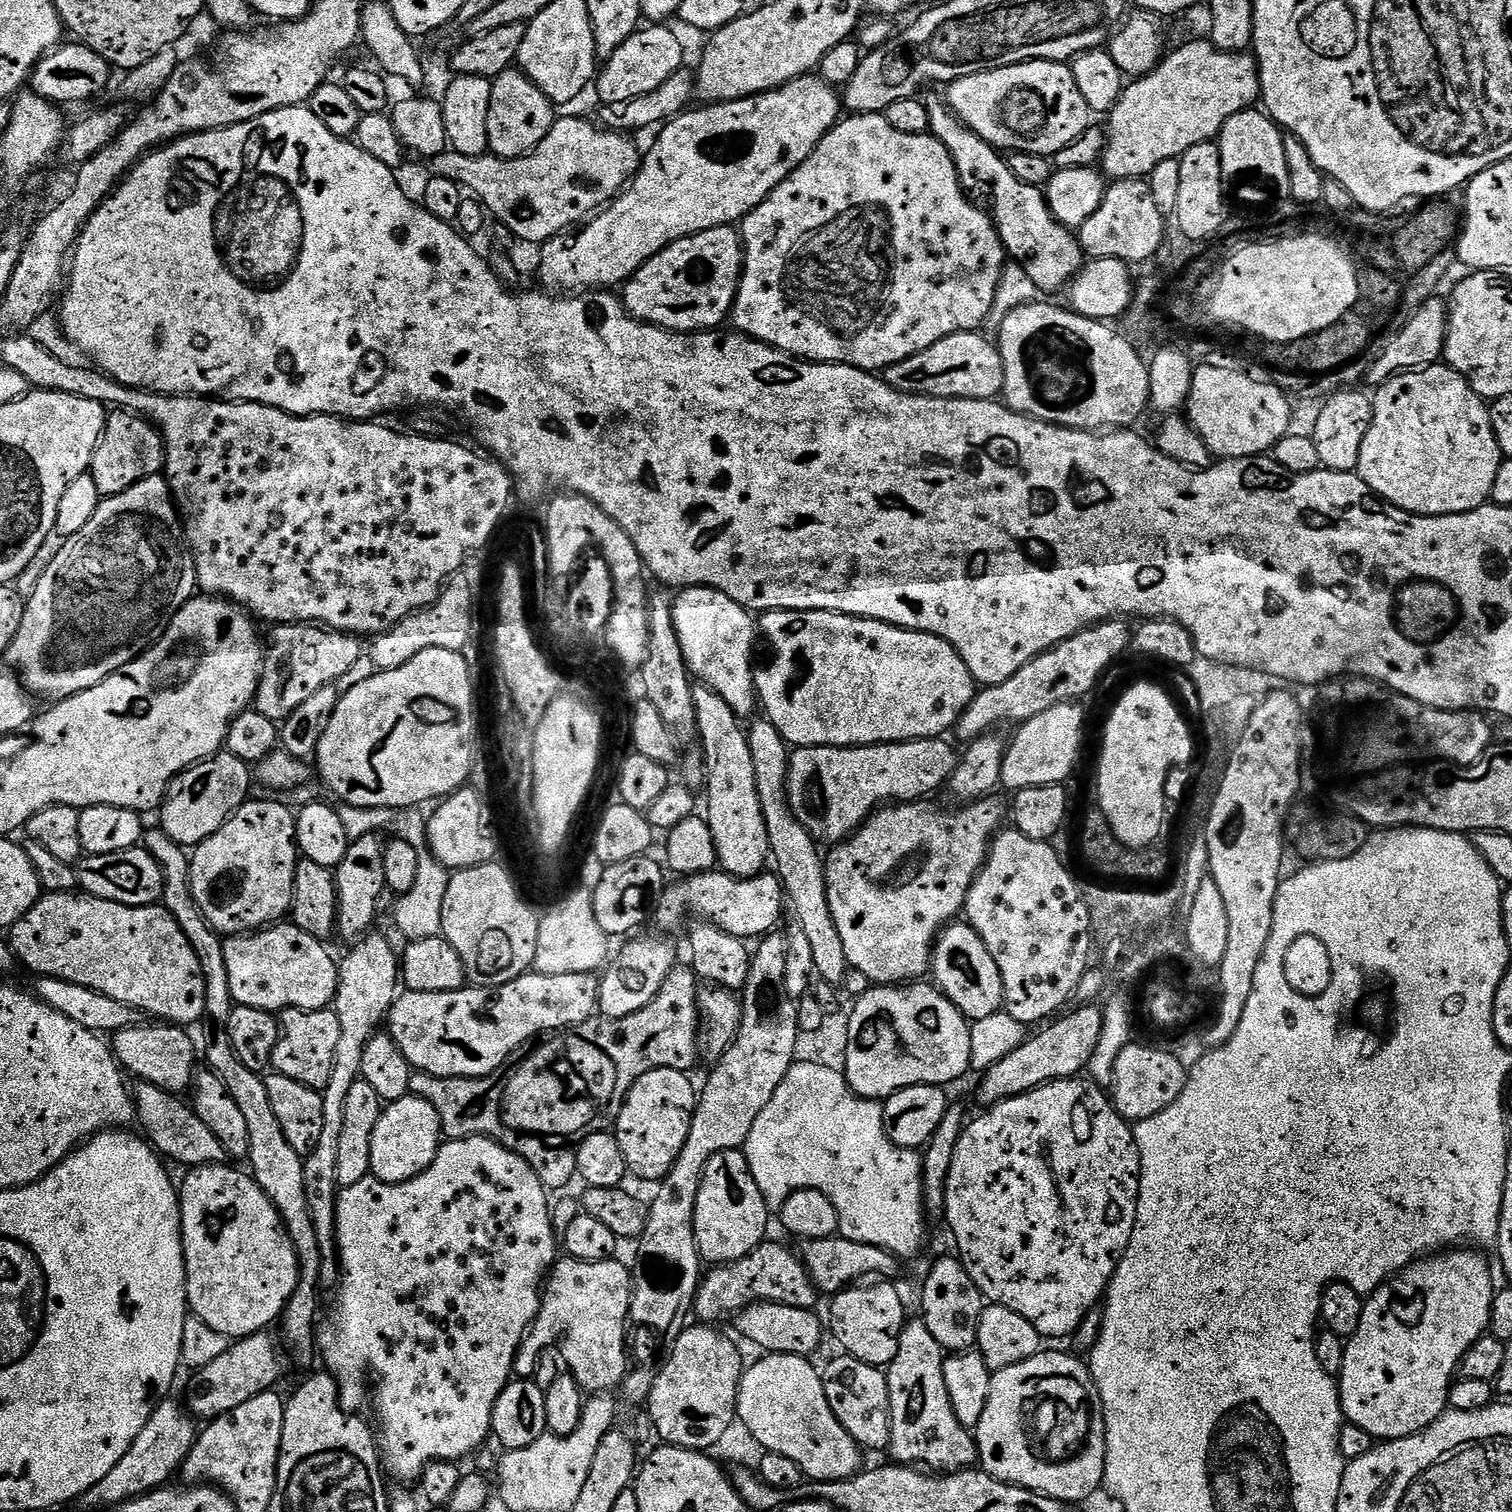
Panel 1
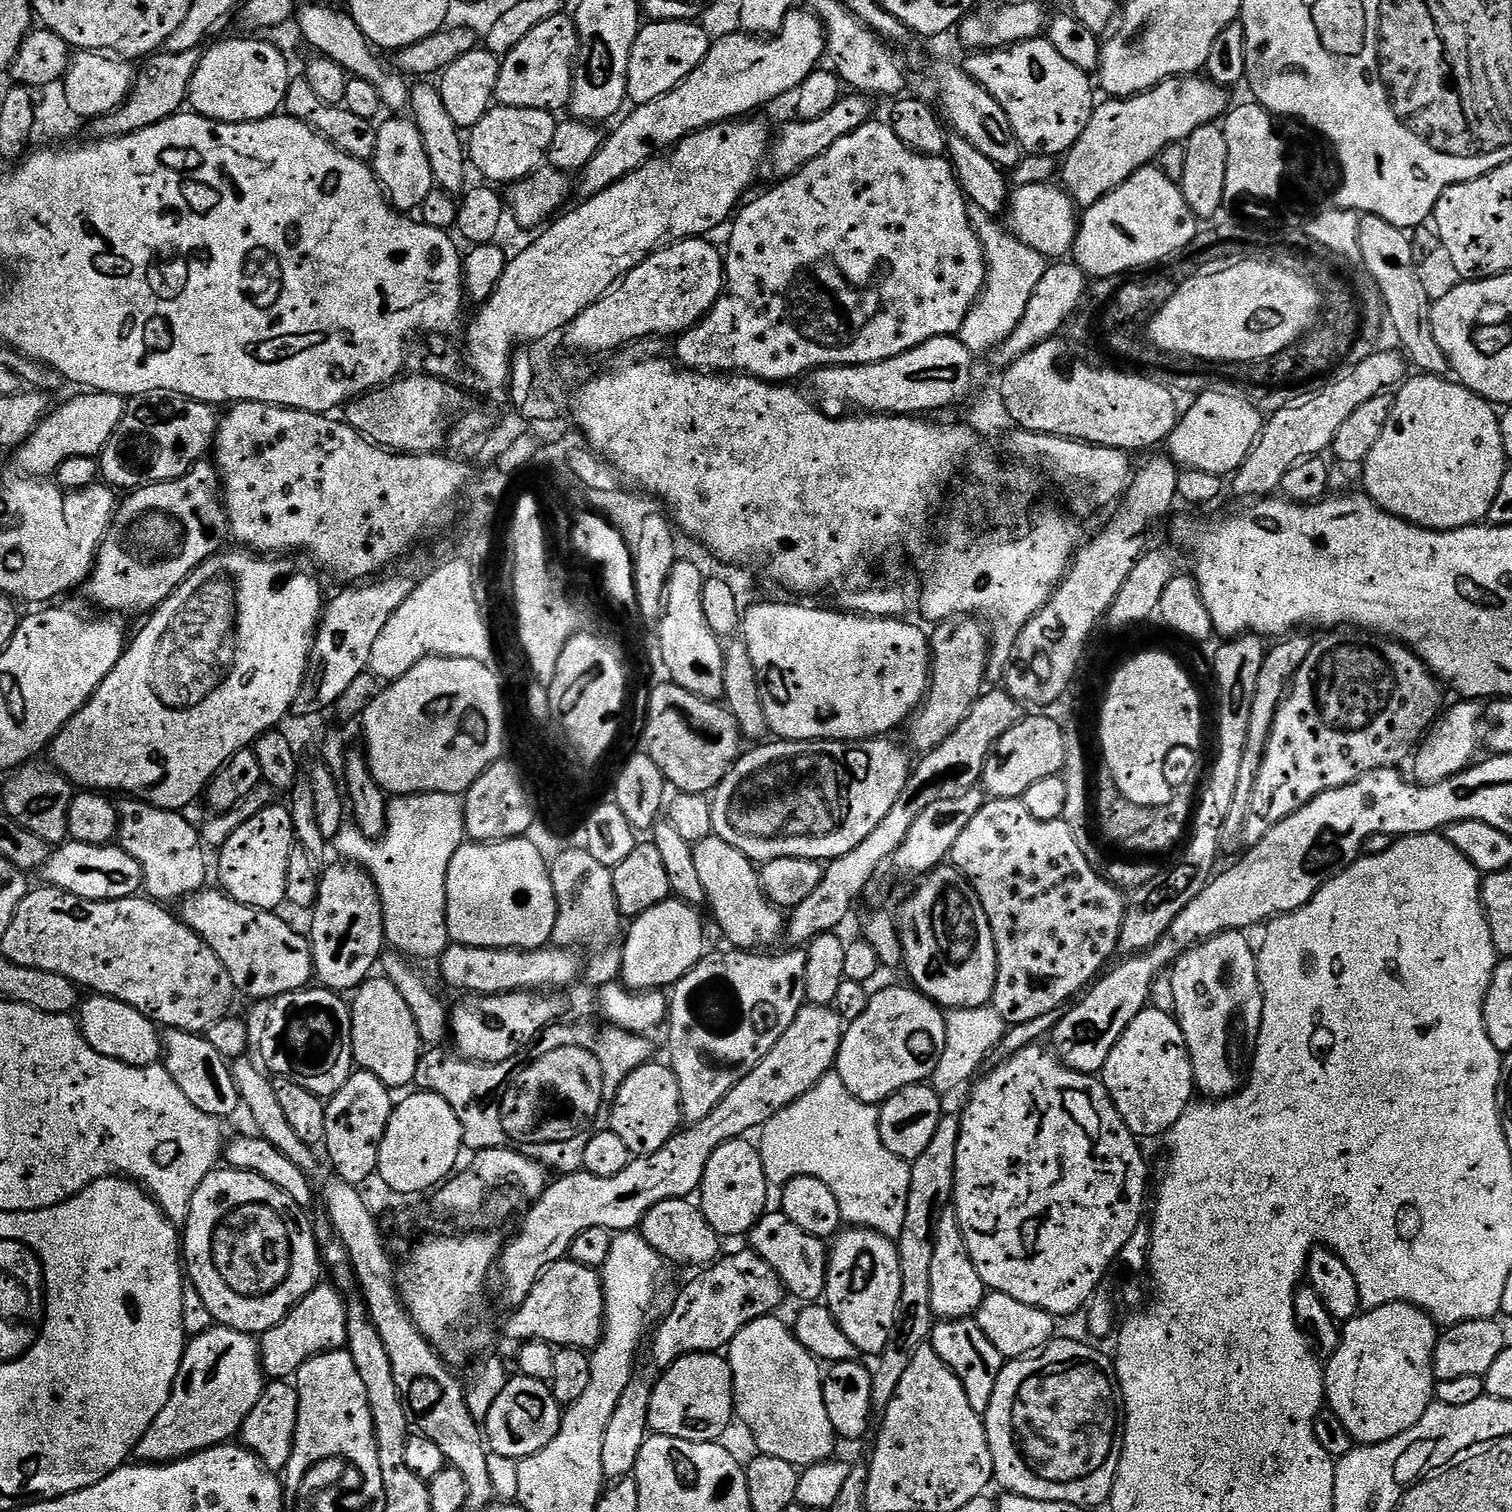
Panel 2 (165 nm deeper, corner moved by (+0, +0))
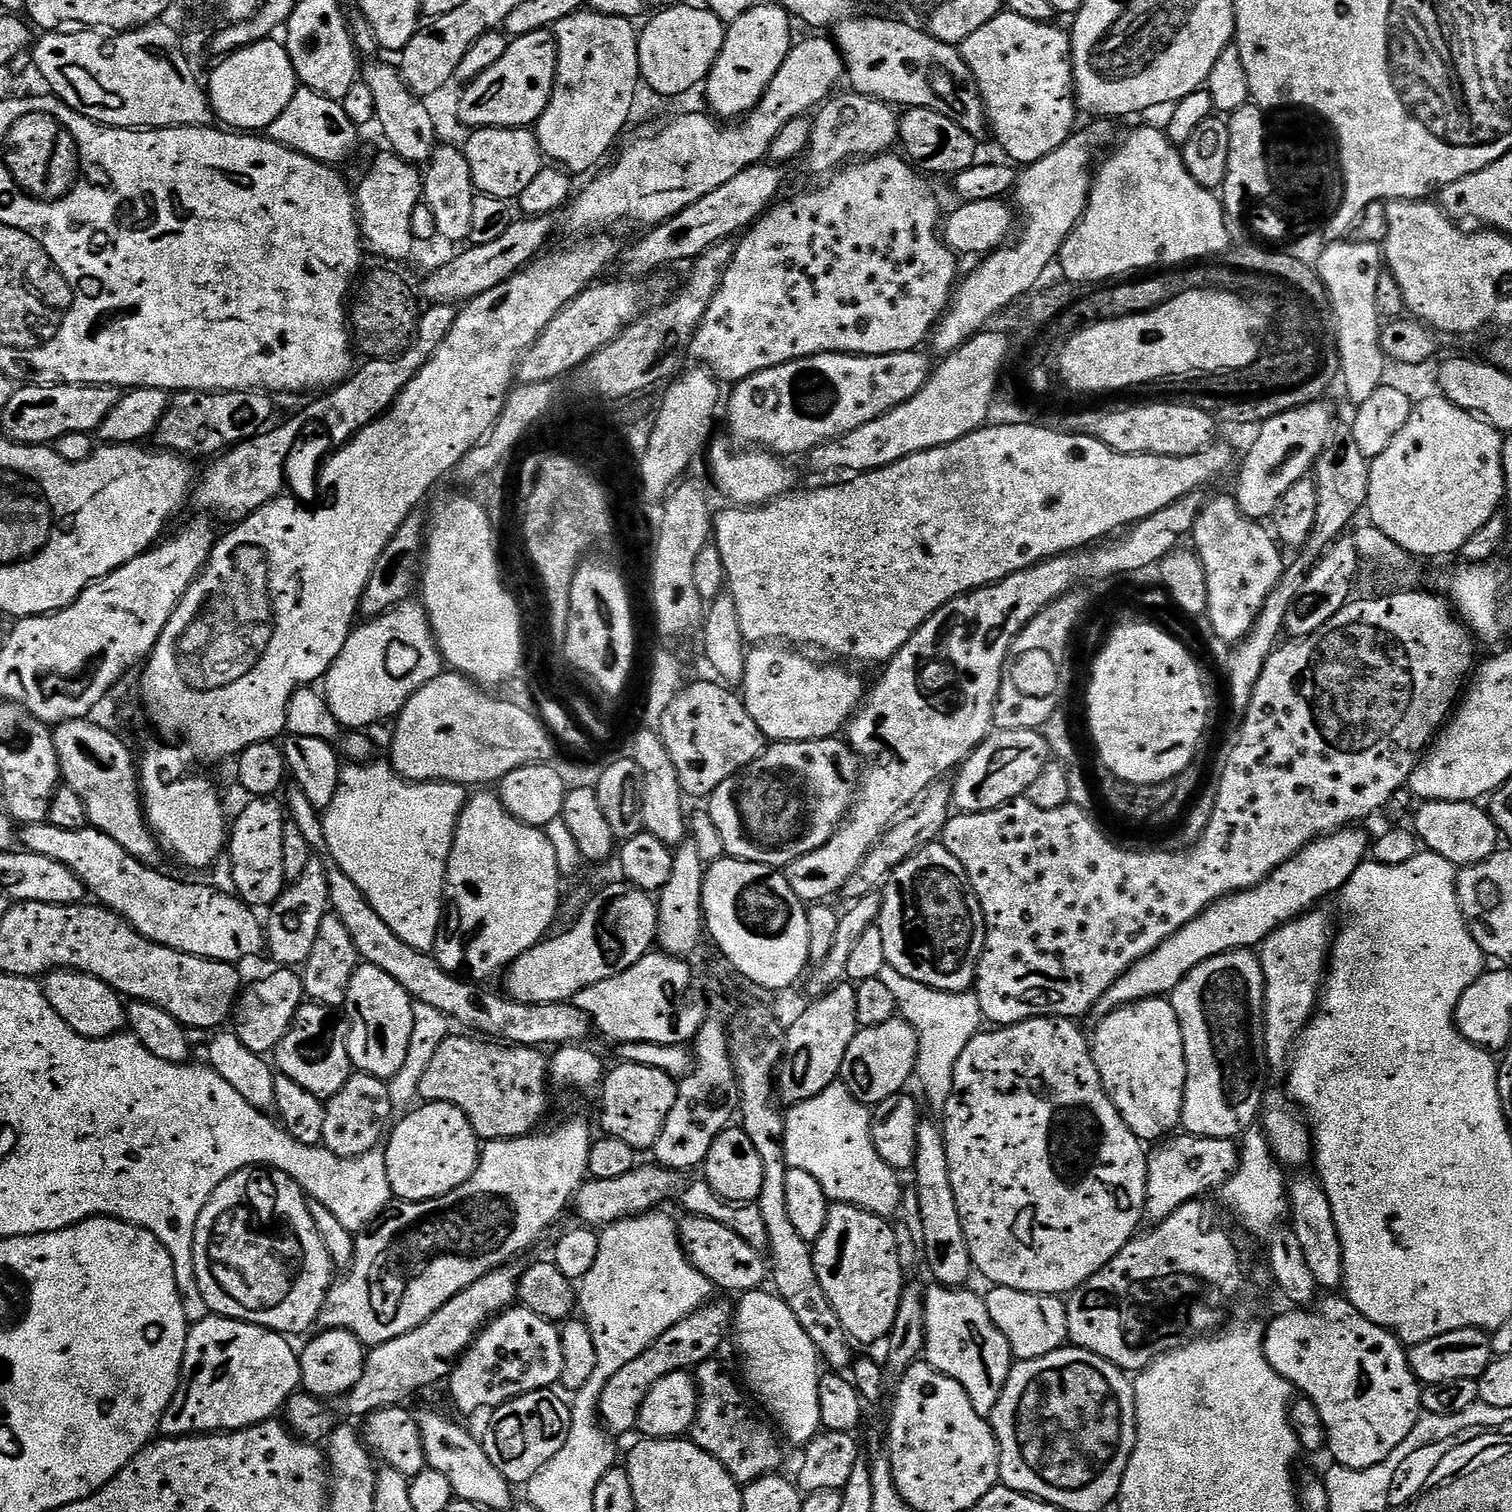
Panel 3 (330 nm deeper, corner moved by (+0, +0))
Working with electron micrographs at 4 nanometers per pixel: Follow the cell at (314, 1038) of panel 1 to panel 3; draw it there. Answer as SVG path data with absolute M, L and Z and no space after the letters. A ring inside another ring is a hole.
M304 1002L297 1010L280 1044L274 1049L275 1056L274 1064L279 1075L294 1078L298 1086L321 1098L338 1094L338 1090L342 1090L342 1086L346 1086L348 1079L354 1075L345 1021L335 1007L315 1002Z

